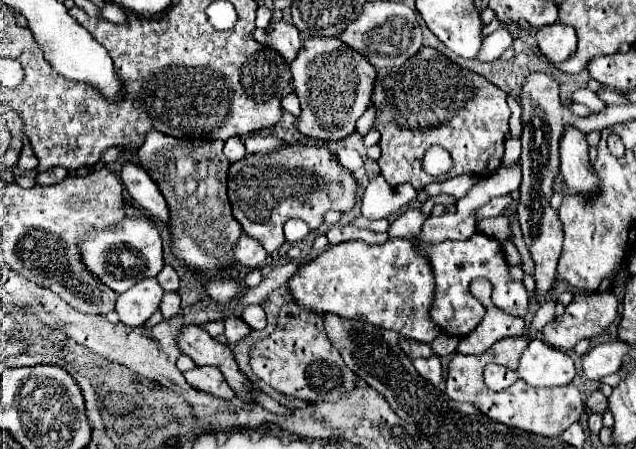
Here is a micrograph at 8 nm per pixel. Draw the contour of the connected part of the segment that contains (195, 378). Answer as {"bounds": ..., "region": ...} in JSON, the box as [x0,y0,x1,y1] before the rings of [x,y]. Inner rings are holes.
{"bounds":[184,367,234,399],"region":[[[194,367],[192,371],[186,371],[184,377],[194,389],[204,391],[208,395],[214,395],[220,399],[232,399],[234,397],[232,387],[226,383],[224,375],[216,367]]]}

